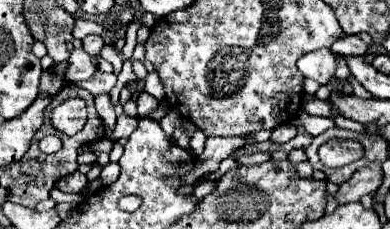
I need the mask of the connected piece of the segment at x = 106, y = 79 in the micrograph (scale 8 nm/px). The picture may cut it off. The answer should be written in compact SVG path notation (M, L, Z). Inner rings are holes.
M97 71L89 81L79 83L79 87L87 89L91 95L101 95L101 93L109 93L115 87L115 83L117 83L117 75Z

